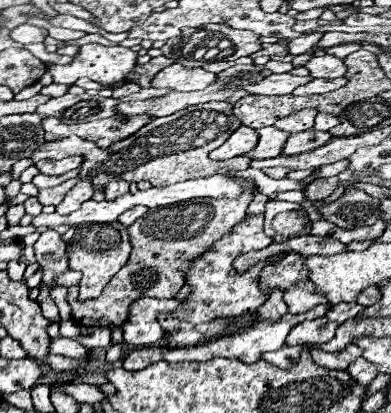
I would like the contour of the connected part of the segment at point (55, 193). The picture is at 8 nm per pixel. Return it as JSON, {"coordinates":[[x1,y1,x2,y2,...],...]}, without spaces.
{"coordinates":[[69,179,69,181,65,181,65,183,61,183,59,187,43,189,43,191,39,191,37,199,39,199,41,205,59,205,61,199,65,197,65,193,67,193,75,183,77,183,77,179]]}

